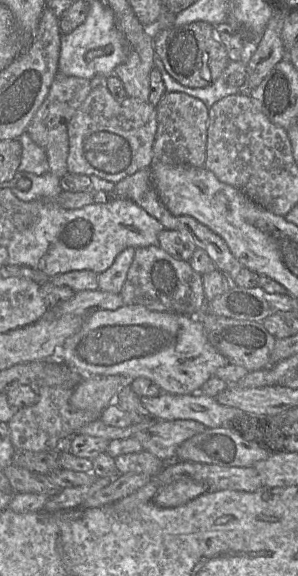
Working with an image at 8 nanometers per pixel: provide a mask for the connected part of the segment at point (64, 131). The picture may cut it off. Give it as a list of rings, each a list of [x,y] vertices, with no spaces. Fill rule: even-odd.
[[[57,73],[46,99],[27,127],[26,133],[28,133],[31,139],[46,152],[49,163],[49,172],[59,178],[62,178],[68,173],[68,123],[90,92],[90,80]]]

